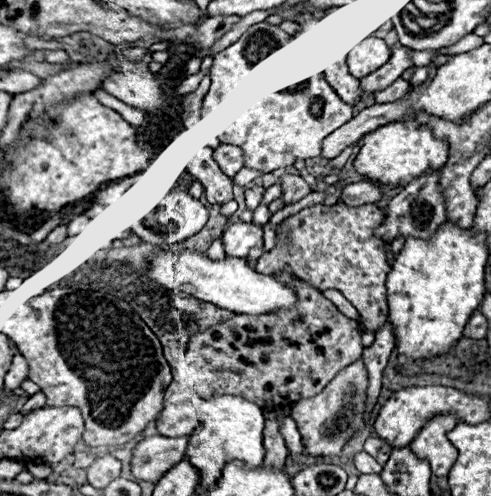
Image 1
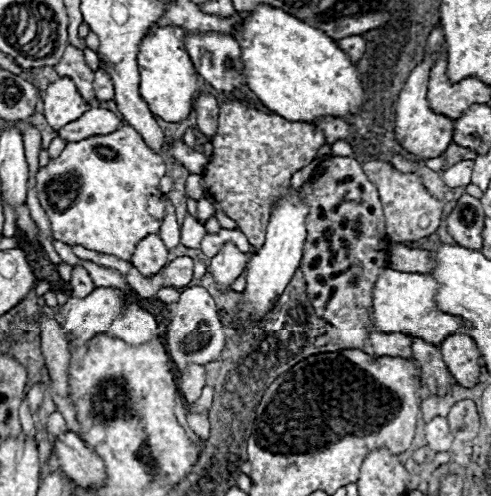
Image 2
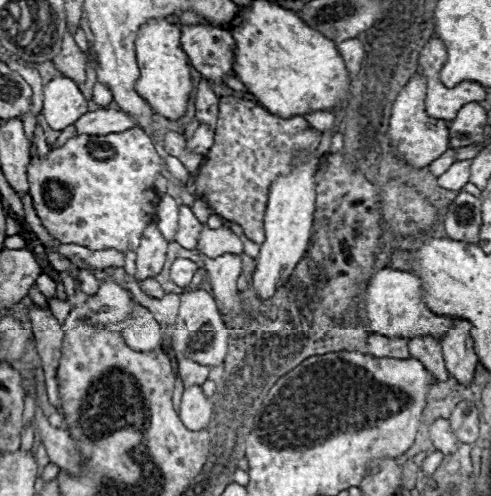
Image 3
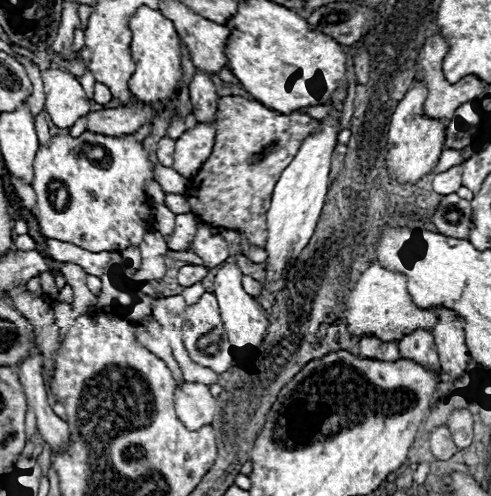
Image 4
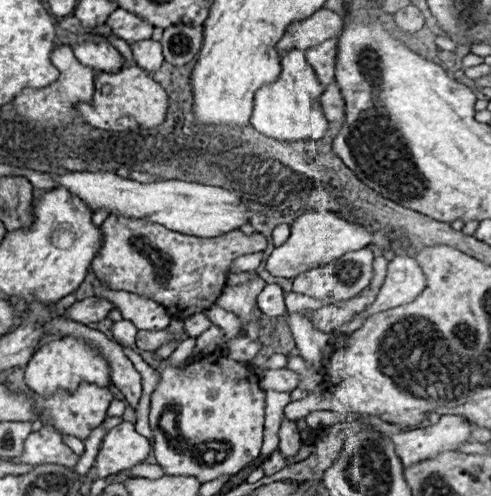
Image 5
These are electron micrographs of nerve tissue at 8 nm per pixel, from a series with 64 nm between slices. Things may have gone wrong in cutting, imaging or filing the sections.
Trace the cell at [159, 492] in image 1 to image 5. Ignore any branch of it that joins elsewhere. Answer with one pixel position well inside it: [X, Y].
[305, 33]

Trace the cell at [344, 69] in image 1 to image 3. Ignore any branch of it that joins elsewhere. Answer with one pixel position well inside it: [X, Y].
[114, 122]

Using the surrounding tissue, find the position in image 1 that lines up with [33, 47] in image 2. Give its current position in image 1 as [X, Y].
[412, 14]

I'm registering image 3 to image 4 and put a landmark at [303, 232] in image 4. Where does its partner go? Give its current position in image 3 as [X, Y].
[299, 238]

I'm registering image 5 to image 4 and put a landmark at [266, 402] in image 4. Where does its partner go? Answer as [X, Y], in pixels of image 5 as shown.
[391, 213]

